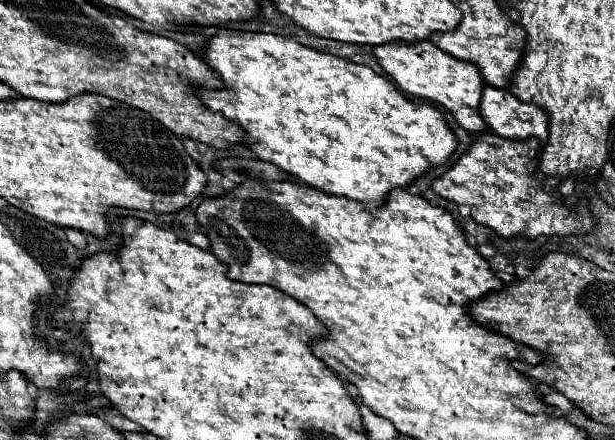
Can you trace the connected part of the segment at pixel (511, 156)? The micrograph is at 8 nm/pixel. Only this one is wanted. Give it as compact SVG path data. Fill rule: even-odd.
M491 131L471 133L471 145L467 151L449 167L441 177L433 179L431 189L443 199L455 201L457 205L467 205L471 217L495 229L501 237L527 235L535 239L539 235L569 235L569 233L587 233L591 231L595 219L591 217L587 203L581 201L577 211L569 211L559 195L543 191L543 179L539 171L527 167L529 161L539 157L539 141L529 139L503 139ZM535 187L535 195L529 189Z

